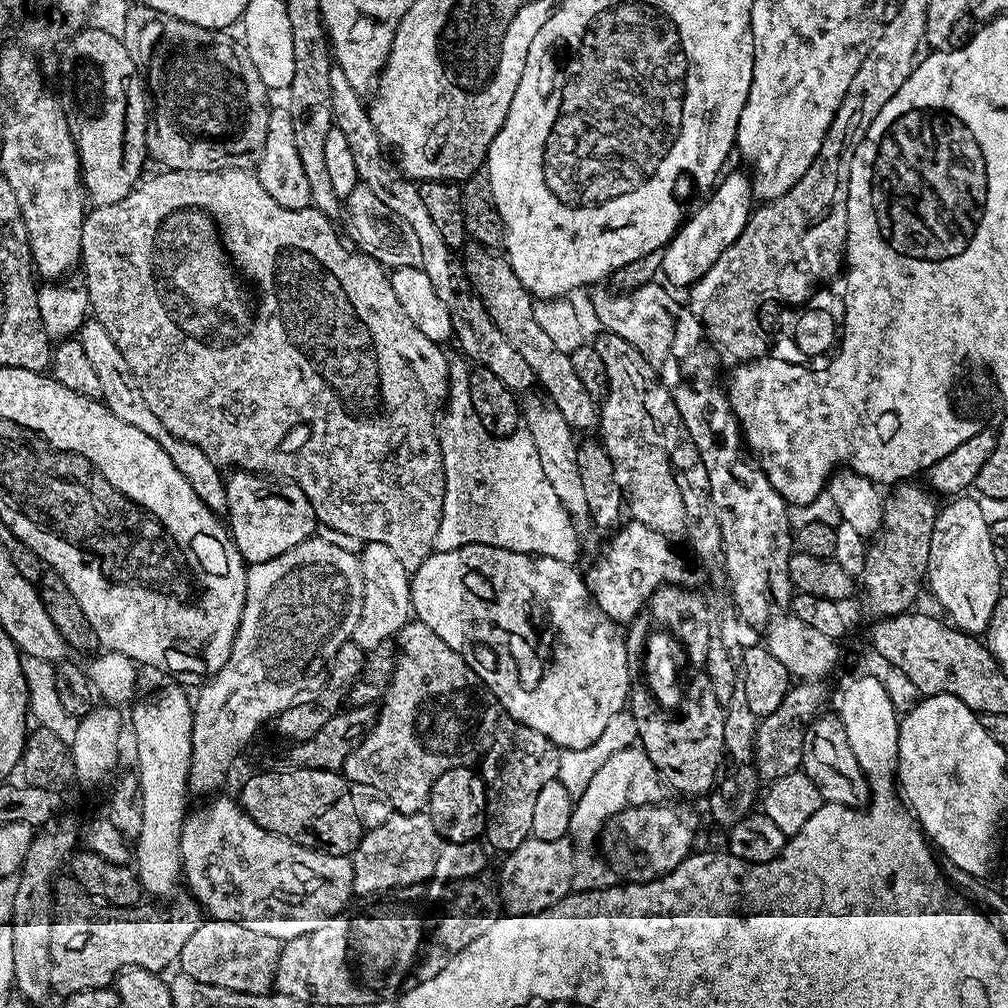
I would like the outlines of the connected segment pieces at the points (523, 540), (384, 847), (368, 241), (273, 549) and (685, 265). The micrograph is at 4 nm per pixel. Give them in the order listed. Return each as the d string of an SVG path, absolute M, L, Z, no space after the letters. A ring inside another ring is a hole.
M474 414L472 424L468 424L468 432L460 432L460 444L456 444L456 436L452 436L452 440L440 443L440 453L444 467L444 501L438 534L434 538L435 551L458 550L467 544L485 544L511 552L554 558L570 565L577 563L581 539L571 524L570 514L558 500L558 495L554 494L538 460L534 441L527 431L517 430L508 436L495 437L484 429L478 414Z
M427 811L414 814L393 812L390 818L386 818L386 822L382 822L382 826L367 829L360 838L360 844L353 850L350 857L354 870L352 891L359 897L368 896L371 892L388 894L391 888L407 890L412 884L426 884L430 880L471 880L483 873L480 871L488 864L487 854L485 845L479 839L468 842L448 841L435 829Z
M358 182L354 190L342 204L343 219L348 219L348 236L347 239L365 256L371 256L379 264L383 264L385 269L395 270L398 268L418 268L422 258L422 246L418 246L418 237L414 230L370 186L363 182Z
M233 471L226 480L226 527L245 565L270 562L304 540L313 539L318 521L314 506L297 484L255 472Z
M732 172L728 180L721 179L718 186L711 189L708 201L693 214L685 219L677 228L675 236L668 241L663 249L664 276L669 285L677 284L681 290L687 289L718 262L720 254L727 250L728 245L736 241L736 236L742 234L744 222L754 208L751 179L740 172Z

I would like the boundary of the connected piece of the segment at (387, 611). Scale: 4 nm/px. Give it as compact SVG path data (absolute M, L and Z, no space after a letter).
M367 542L358 552L358 583L362 586L362 612L351 640L359 648L376 650L389 643L410 619L410 573L388 547L382 546L382 542Z

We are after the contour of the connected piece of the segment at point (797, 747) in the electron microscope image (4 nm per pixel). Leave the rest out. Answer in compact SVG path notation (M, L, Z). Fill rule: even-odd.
M806 680L791 685L782 698L782 706L774 714L763 717L756 725L756 736L752 740L752 760L754 772L761 781L771 782L786 778L786 774L799 772L802 768L802 750L808 729L817 716L821 715L824 703L828 700L825 685L819 680ZM761 776L761 777L760 777Z

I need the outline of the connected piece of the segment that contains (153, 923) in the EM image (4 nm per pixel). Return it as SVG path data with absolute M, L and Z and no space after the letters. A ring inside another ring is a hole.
M64 875L54 885L54 915L50 930L53 993L67 994L111 985L125 968L163 973L163 968L171 964L173 967L179 961L186 938L190 938L206 919L200 905L187 890L177 891L171 897L172 908L166 909L163 916L158 909L145 906L101 906L71 875Z

